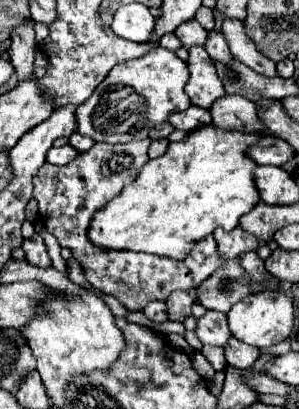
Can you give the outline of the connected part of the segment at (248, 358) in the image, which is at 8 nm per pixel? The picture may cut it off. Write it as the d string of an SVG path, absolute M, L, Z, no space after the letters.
M231 338L225 346L225 358L229 366L237 366L237 368L249 368L257 358L259 358L261 350L247 346L245 342L239 342L237 338Z

